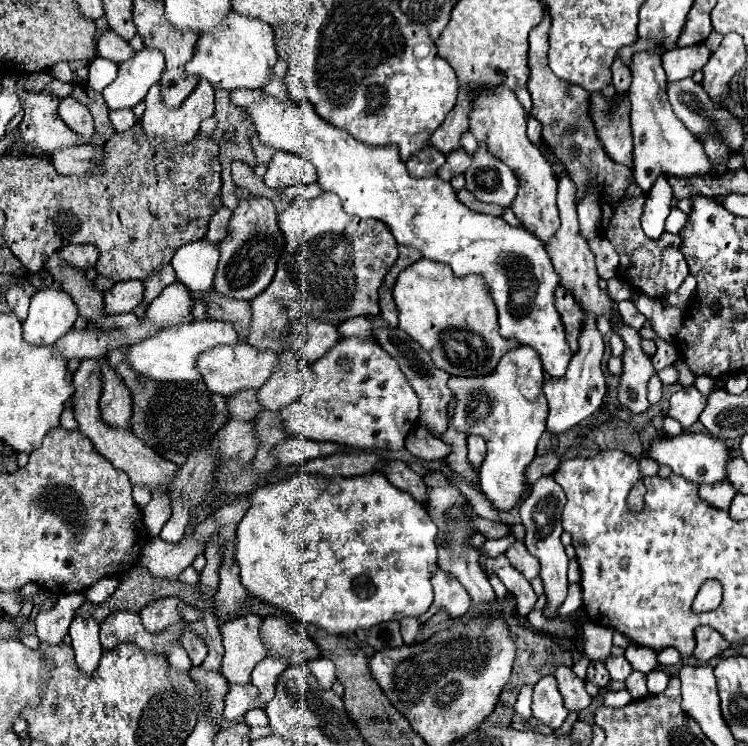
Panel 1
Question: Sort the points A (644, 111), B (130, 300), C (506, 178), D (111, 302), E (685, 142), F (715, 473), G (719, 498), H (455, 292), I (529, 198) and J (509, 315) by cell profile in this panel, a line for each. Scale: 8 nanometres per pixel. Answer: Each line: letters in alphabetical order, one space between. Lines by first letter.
A E
B D
C
F
G
H
I
J

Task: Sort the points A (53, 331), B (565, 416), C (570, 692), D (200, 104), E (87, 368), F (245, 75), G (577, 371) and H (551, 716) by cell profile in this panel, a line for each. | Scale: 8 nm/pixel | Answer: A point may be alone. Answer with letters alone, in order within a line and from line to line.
A
B G
C
D
E
F
H

